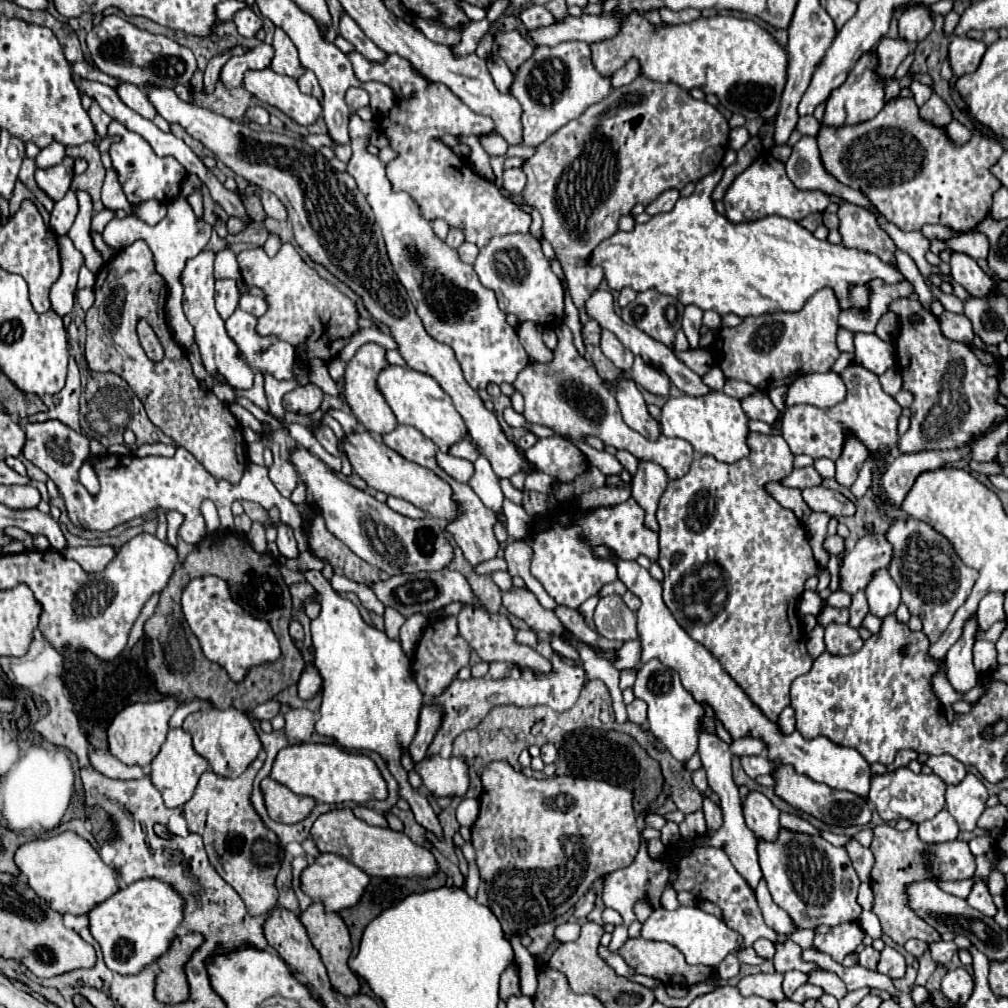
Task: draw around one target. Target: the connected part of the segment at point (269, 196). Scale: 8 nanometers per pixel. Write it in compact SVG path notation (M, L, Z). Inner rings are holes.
M263 191L261 193L261 203L263 203L263 209L267 213L267 217L273 217L273 219L287 219L287 209L285 205L271 193L271 191Z

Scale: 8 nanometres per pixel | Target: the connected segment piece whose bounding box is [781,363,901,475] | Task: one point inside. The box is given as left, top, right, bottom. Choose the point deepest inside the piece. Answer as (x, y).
(870, 414)

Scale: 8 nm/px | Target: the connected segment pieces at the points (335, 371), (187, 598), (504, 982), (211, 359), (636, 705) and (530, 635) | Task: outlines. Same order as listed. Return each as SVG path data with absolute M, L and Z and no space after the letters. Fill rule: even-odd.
M333 359L333 361L329 363L329 375L331 375L331 379L333 379L335 383L343 385L343 373L345 373L345 365L343 365L339 359Z
M209 575L193 579L183 591L183 613L191 631L201 641L205 657L213 659L215 663L221 663L221 667L225 667L229 675L233 675L233 681L243 681L245 673L253 665L275 661L281 655L279 643L269 623L257 621L249 613L245 613L231 599L227 583L219 577Z
M511 963L503 975L501 975L501 989L499 989L499 995L501 999L505 1001L509 995L519 995L519 971L517 971L517 965Z
M203 255L203 257L193 257L185 263L185 269L181 273L181 285L185 291L183 293L183 309L185 309L189 323L195 329L195 343L199 345L205 369L211 375L215 371L219 371L221 375L225 375L229 385L233 385L235 389L249 389L253 385L253 369L247 363L241 363L239 347L233 343L233 339L229 339L229 335L225 331L225 323L215 309L213 259L215 259L215 255Z
M635 699L633 703L627 705L627 719L631 723L647 723L647 705L641 701L641 699Z
M516 630L515 639L518 643L528 645L529 647L537 647L539 645L539 637L535 635L535 631Z

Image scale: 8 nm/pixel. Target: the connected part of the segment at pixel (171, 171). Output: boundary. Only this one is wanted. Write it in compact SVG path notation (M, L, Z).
M111 121L109 135L121 135L121 141L113 143L109 153L113 159L113 169L117 173L117 179L123 187L123 193L133 207L137 207L149 199L157 199L159 203L167 205L181 193L181 185L187 177L187 171L175 157L157 157L155 151L151 149L151 145L141 135L129 131L119 121Z

